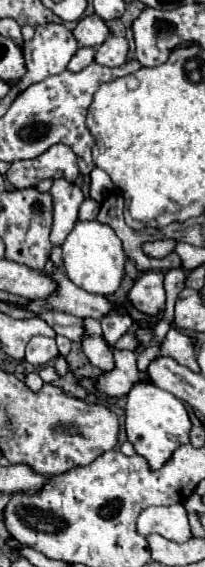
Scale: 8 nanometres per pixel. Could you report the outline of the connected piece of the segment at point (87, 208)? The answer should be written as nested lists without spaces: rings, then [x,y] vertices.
[[[88,198],[82,206],[80,206],[80,212],[78,212],[78,220],[94,220],[98,216],[98,202],[94,202],[92,198]]]

